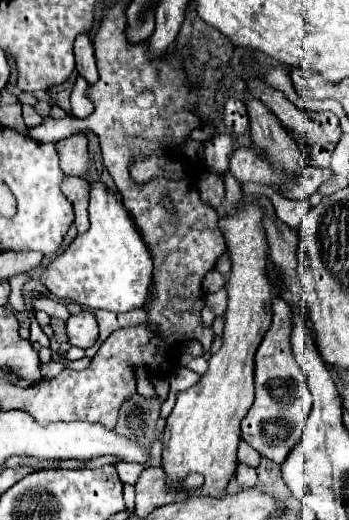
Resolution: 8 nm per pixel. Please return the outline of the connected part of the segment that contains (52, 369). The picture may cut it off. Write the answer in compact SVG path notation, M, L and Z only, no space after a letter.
M48 362L48 364L44 364L42 366L42 378L52 378L52 376L58 376L58 372L60 370L64 370L66 368L72 368L74 362L70 362L69 364L64 364L64 362Z

